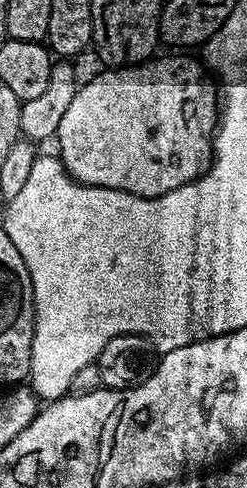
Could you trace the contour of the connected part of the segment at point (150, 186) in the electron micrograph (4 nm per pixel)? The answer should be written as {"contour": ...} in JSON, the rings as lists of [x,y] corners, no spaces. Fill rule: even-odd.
{"contour":[[[185,56],[157,59],[127,68],[101,70],[105,72],[78,87],[55,137],[59,159],[77,183],[155,198],[208,172],[213,159],[213,134],[219,123],[218,89],[213,89],[200,63],[197,65]]]}

